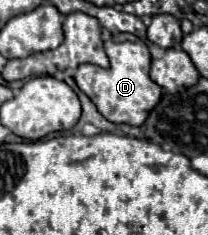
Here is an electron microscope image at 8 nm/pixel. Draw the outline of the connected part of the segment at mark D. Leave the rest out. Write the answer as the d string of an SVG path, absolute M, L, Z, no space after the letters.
M115 33L109 41L105 41L105 53L109 57L109 69L101 69L97 65L79 65L79 79L75 73L75 83L95 103L105 119L113 123L143 125L163 95L163 89L149 77L151 55L147 45L133 33Z

